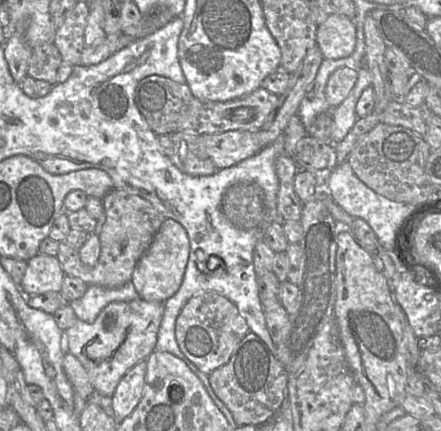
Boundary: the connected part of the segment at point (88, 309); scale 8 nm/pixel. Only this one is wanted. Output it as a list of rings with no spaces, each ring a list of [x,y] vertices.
[[[131,282],[119,288],[91,285],[87,287],[81,298],[68,302],[68,304],[80,321],[92,323],[108,304],[116,301],[128,302],[140,298]]]

